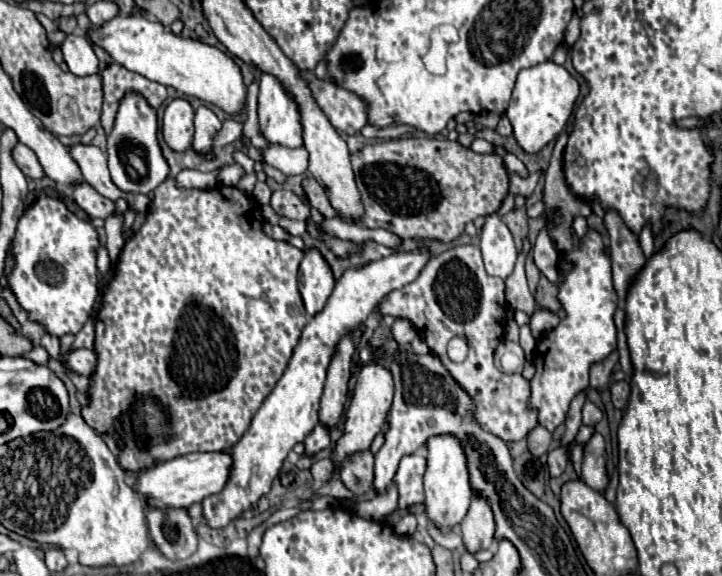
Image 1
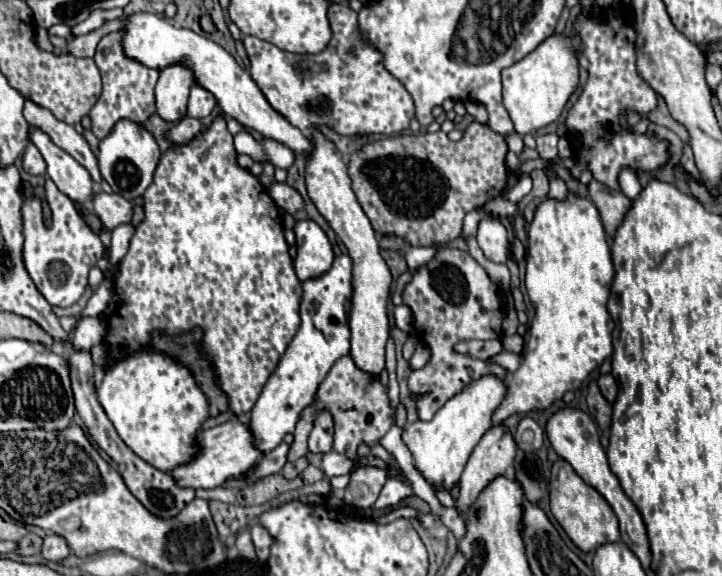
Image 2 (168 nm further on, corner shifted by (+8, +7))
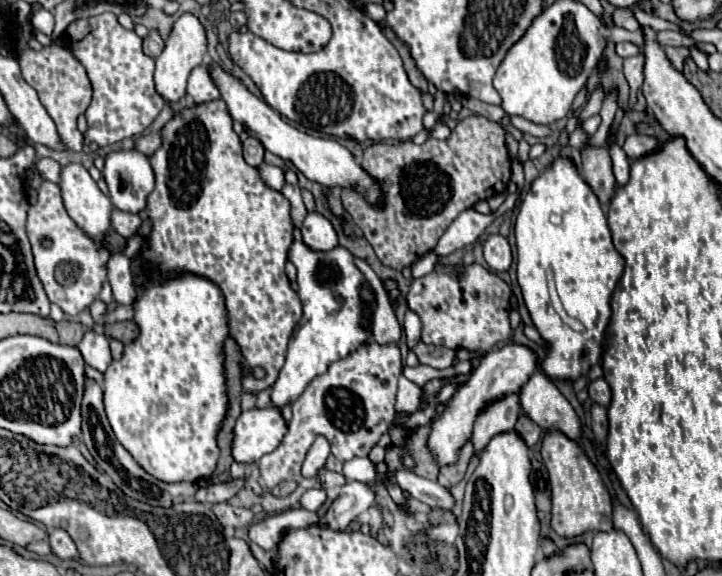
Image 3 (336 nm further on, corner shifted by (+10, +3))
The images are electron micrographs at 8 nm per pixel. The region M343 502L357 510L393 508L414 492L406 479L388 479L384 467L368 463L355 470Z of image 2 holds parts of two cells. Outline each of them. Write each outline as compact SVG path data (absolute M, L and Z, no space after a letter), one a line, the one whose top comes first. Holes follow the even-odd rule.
M365 463L352 473L343 502L357 510L369 510L373 508L387 481L387 471L384 467Z
M388 479L380 491L376 503L373 504L373 508L379 510L393 508L412 494L414 492L406 479Z

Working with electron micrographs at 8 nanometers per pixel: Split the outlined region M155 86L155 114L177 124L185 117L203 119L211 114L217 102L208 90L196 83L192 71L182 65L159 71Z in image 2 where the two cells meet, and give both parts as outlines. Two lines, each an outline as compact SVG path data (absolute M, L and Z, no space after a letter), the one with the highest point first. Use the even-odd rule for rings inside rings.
M182 65L168 66L159 74L155 86L155 114L175 125L186 117L189 92L196 81L192 71Z
M195 82L189 92L186 117L202 120L211 114L215 105L217 102L212 94Z

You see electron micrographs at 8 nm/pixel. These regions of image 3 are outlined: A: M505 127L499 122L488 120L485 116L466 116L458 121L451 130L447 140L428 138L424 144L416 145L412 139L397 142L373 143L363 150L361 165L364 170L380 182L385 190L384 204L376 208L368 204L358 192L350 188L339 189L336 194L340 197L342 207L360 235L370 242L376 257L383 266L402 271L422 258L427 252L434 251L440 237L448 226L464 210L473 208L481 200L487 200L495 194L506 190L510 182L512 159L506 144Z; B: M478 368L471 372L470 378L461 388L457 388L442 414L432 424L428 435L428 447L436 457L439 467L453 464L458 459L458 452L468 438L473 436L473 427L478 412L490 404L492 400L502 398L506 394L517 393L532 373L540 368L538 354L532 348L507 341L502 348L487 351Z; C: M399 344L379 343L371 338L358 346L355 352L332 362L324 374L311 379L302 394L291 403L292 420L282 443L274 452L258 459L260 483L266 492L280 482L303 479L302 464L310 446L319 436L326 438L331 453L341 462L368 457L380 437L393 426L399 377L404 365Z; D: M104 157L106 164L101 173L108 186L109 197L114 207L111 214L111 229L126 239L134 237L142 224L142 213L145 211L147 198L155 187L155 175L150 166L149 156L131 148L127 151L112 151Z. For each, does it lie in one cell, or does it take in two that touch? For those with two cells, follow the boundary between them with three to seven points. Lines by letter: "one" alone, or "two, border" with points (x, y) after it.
A: one
B: one
C: one
D: two, border (114, 208), (128, 212), (141, 214)

